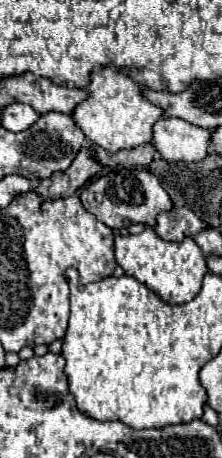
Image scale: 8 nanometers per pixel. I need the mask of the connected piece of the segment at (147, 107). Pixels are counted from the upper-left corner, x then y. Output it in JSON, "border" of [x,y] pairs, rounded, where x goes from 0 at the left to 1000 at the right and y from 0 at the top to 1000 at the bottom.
{"border":[[[437,148],[401,162],[401,188],[392,197],[392,218],[356,223],[320,258],[338,275],[374,284],[392,306],[446,314],[482,332],[527,332],[554,323],[608,323],[626,314],[680,310],[680,275],[734,258],[734,240],[689,231],[644,205],[635,188],[572,170],[563,162],[500,153],[500,148]]]}

